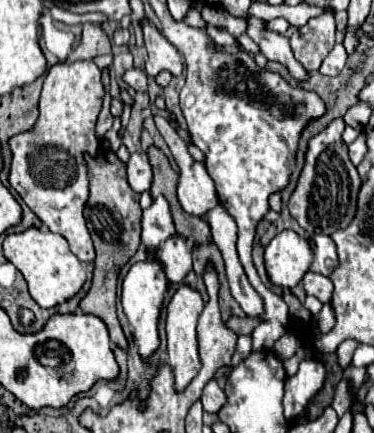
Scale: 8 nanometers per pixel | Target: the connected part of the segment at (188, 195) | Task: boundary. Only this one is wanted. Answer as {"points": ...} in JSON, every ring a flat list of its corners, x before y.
{"points":[[155,116,155,124,157,124,161,136,165,138,165,142,169,144,173,158,179,166,177,194,179,194,179,202,181,202,183,210,193,216,203,216,203,212,207,212,207,208,213,208,215,204,219,204,213,180,207,174,205,164,195,162,191,158,191,154,187,152,187,142,183,142,177,136,175,128,165,118]]}

